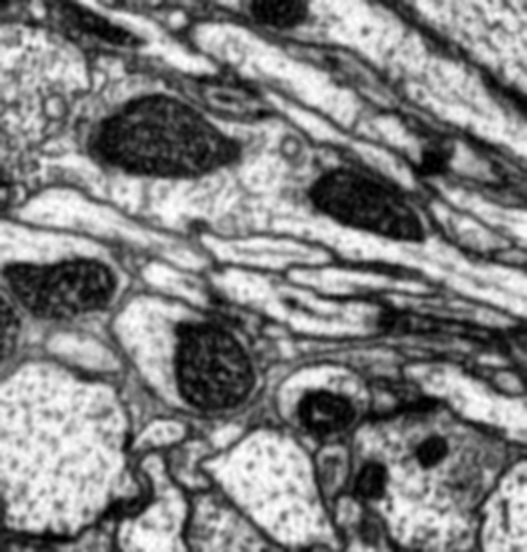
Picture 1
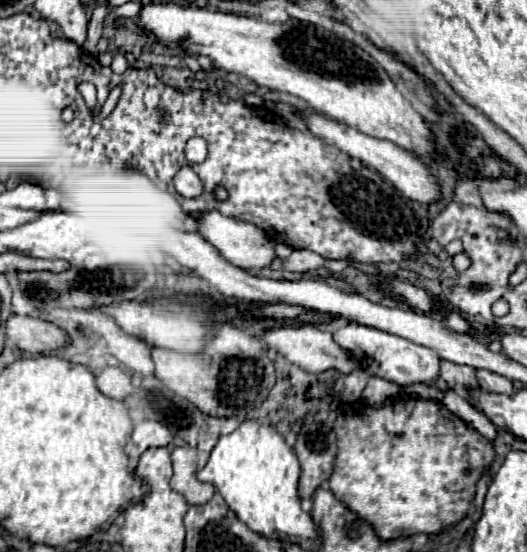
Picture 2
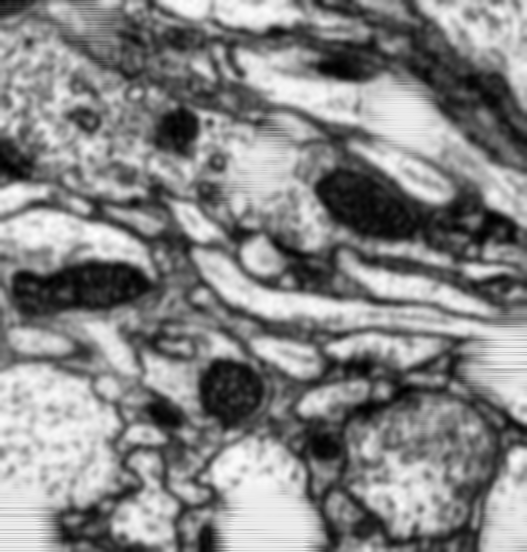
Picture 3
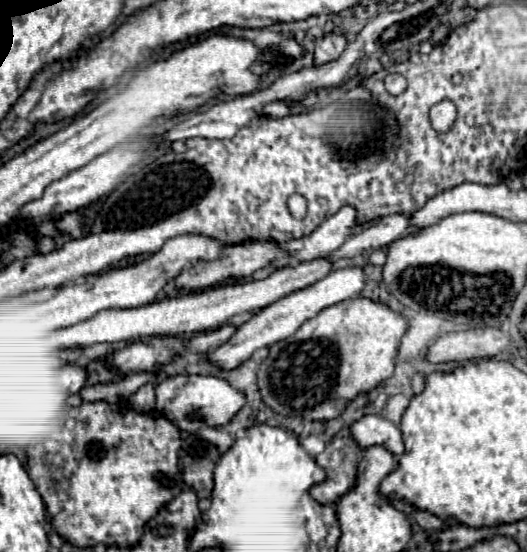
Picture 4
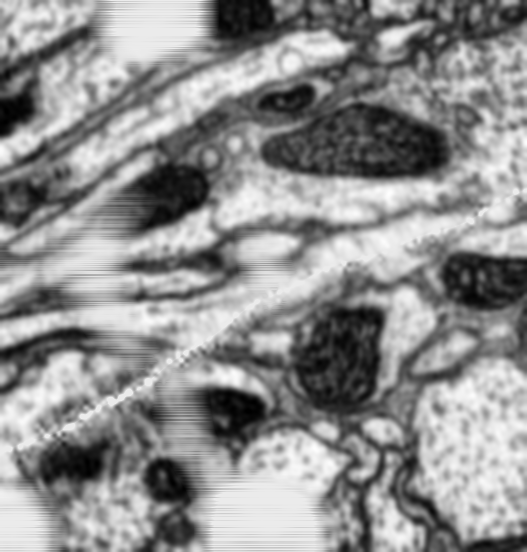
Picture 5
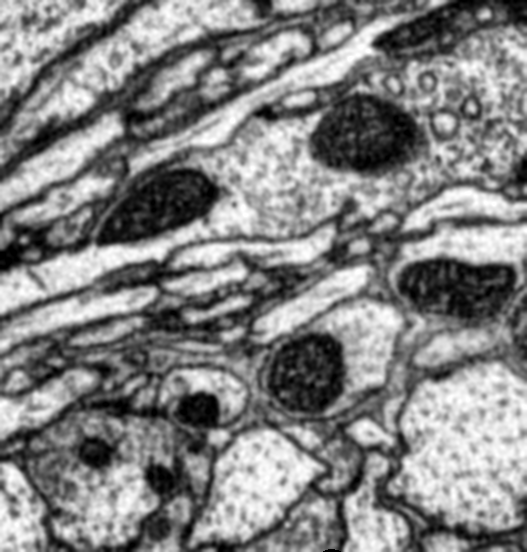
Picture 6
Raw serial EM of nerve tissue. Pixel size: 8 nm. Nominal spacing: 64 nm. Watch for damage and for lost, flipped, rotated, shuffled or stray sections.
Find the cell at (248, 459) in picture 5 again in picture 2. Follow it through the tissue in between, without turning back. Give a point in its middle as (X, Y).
(257, 478)

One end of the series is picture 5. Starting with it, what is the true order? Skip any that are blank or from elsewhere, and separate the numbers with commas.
5, 1, 6, 4, 3, 2

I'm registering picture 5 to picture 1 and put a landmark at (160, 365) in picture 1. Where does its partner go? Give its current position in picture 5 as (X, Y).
(384, 363)

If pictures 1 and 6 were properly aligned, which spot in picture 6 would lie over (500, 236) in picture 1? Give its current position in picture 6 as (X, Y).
(26, 236)

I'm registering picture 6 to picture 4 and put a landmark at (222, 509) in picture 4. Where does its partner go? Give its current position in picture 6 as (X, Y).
(220, 505)

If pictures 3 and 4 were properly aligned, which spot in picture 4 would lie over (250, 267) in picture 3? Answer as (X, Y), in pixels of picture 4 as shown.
(282, 262)

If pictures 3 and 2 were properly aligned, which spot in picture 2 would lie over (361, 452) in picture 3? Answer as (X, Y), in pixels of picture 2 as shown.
(352, 452)

